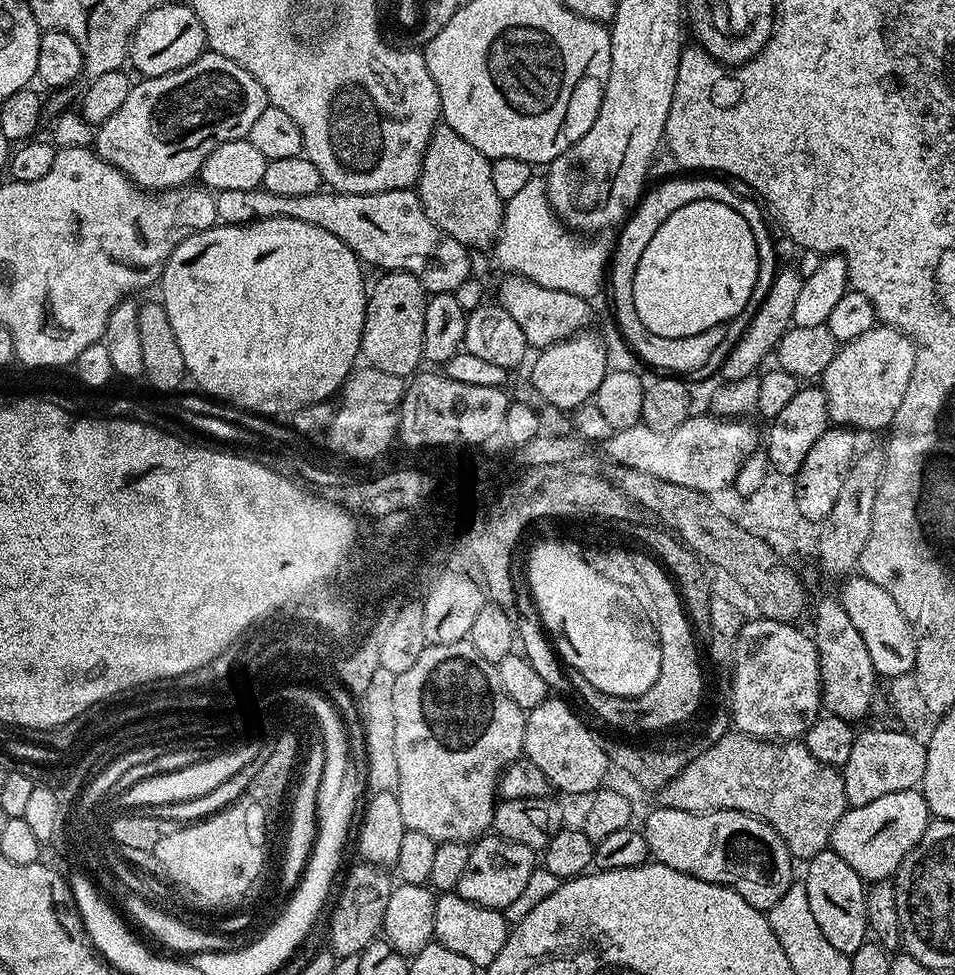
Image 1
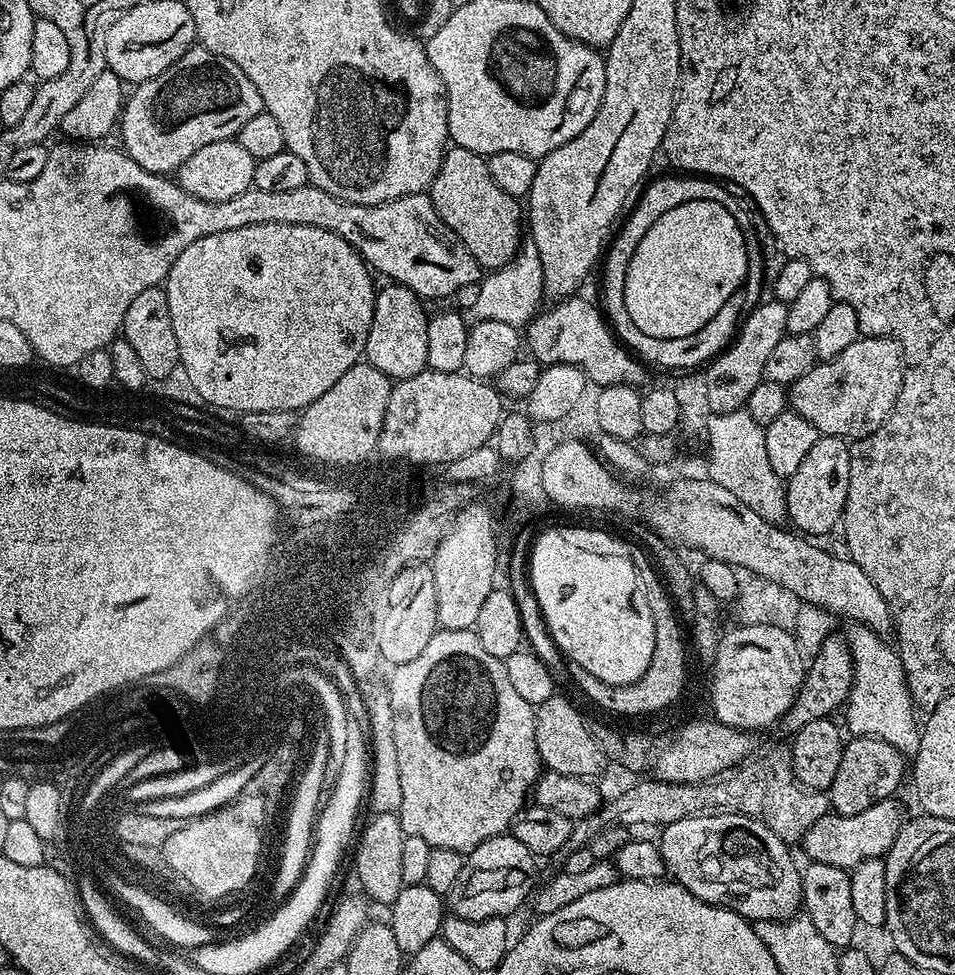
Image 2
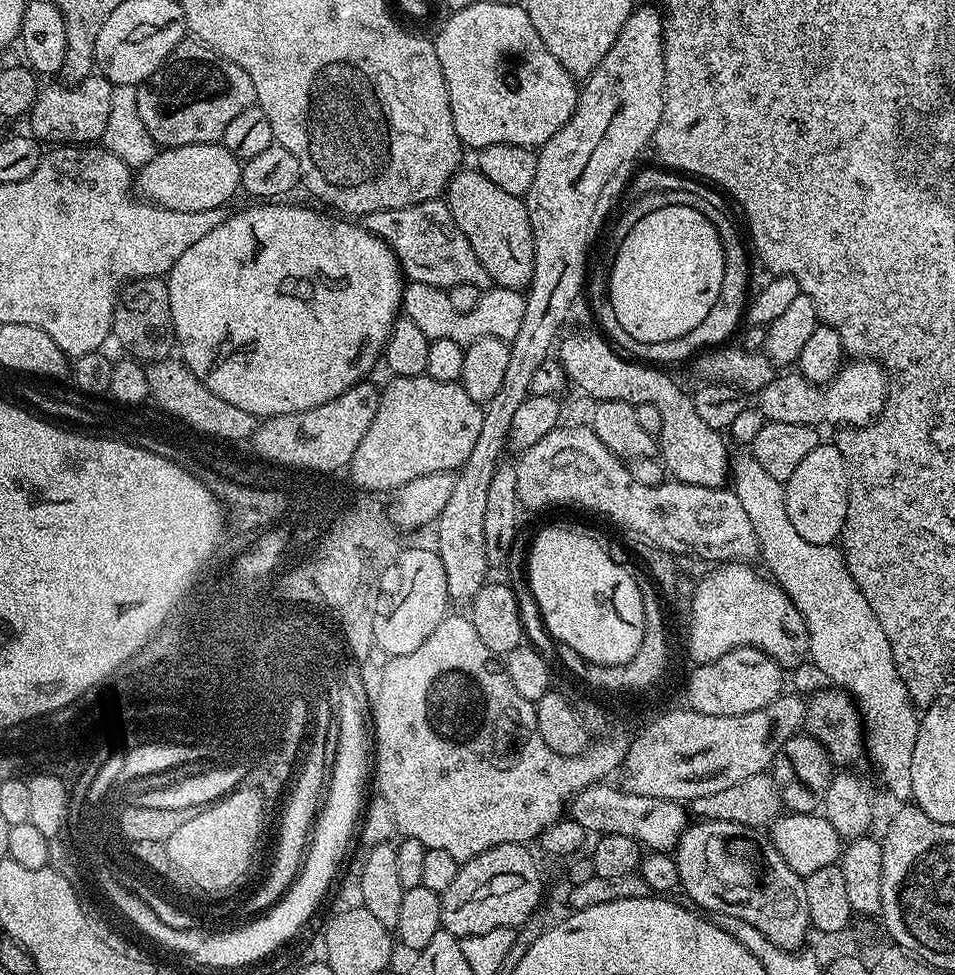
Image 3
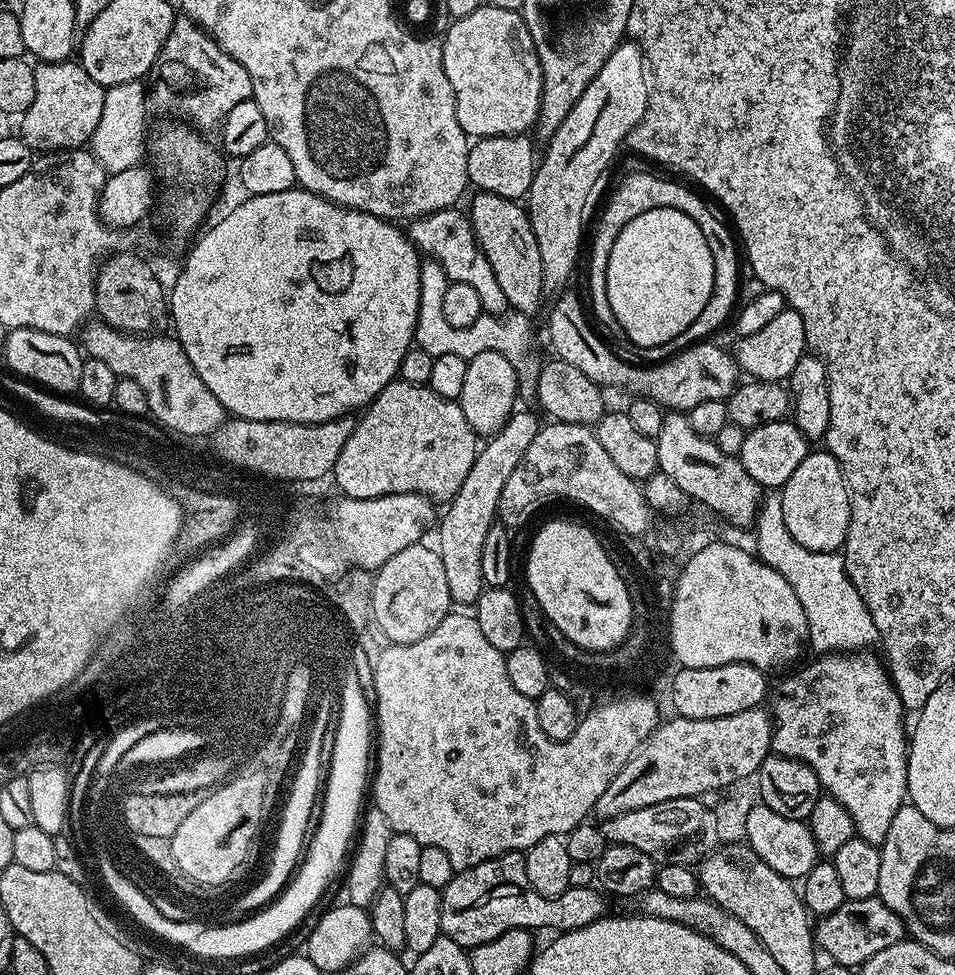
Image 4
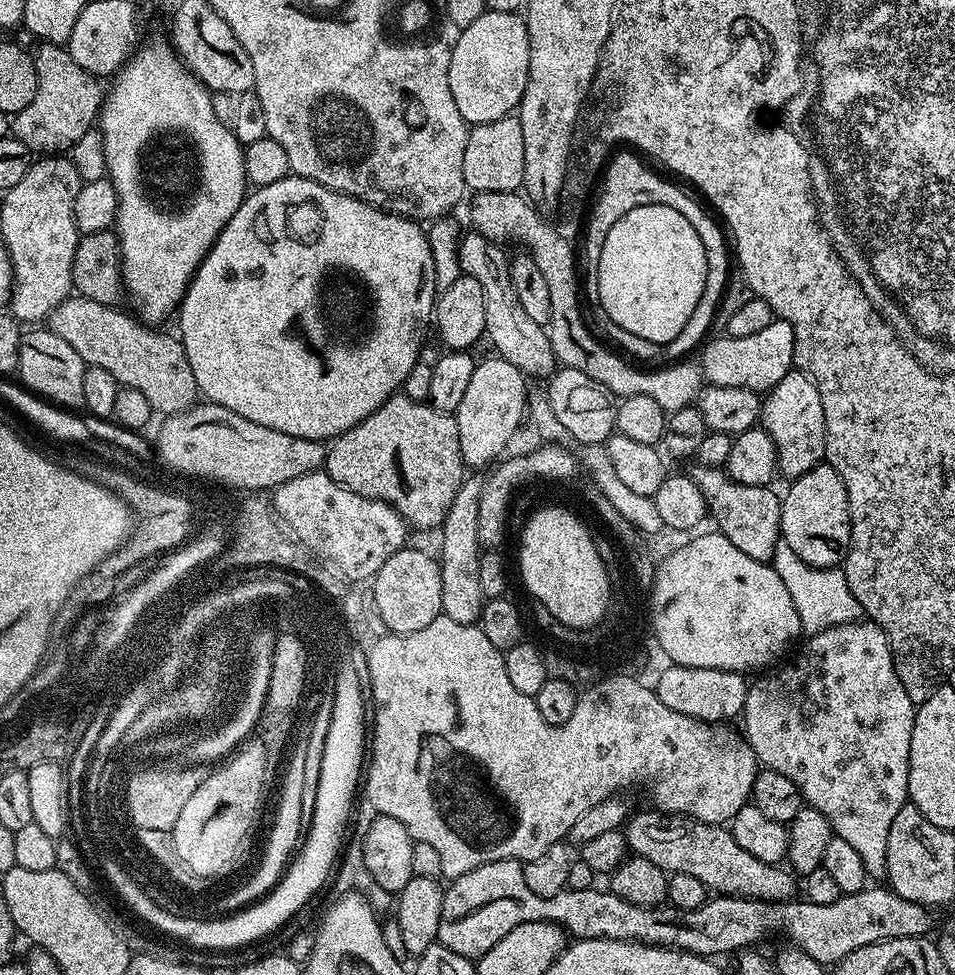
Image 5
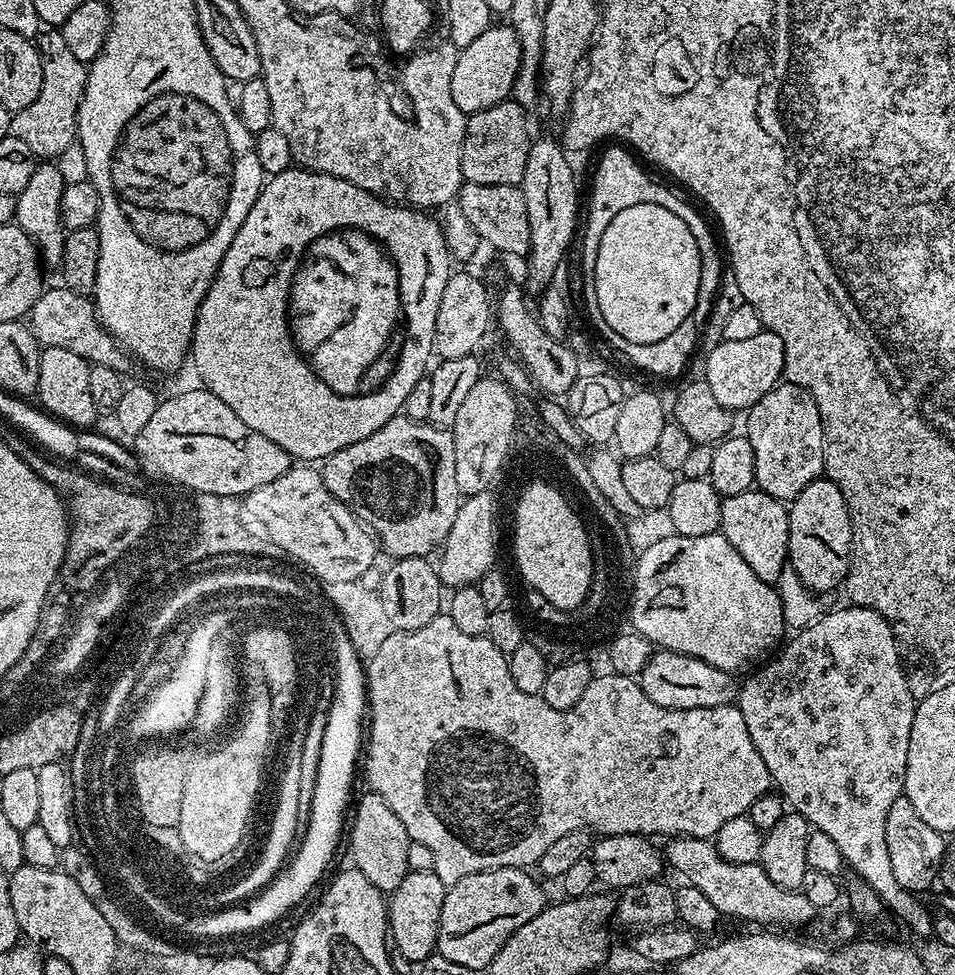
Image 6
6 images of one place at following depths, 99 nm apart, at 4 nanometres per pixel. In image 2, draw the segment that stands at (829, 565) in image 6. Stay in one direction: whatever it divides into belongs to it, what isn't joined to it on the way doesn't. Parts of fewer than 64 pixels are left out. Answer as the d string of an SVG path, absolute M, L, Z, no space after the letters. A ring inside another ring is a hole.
M821 436L818 442L814 442L814 447L806 454L806 458L802 461L802 466L798 466L798 470L794 470L792 476L786 480L786 503L788 506L787 519L792 520L791 527L797 533L803 534L808 538L820 538L816 536L824 536L832 527L841 523L844 507L846 506L846 498L850 490L850 444L847 440L839 440L837 436Z

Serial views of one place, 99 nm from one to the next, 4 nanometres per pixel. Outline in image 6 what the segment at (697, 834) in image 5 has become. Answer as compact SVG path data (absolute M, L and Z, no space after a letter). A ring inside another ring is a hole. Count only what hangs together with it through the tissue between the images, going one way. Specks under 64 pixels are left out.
M678 836L667 841L668 849L662 852L663 859L676 872L685 876L693 888L702 890L710 902L720 911L721 917L737 916L740 920L749 920L752 926L771 926L773 929L792 930L811 922L818 916L818 910L810 906L806 894L795 888L783 888L770 882L770 874L762 870L759 862L754 864L735 864L726 862L718 854L711 839L703 840L693 836Z

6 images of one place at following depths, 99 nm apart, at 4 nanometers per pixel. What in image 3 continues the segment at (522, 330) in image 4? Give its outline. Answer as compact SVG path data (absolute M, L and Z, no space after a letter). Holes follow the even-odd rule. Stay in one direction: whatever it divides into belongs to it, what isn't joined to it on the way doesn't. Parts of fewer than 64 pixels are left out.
M408 280L404 286L402 312L410 318L410 322L418 325L418 330L426 334L429 342L440 338L450 338L450 342L467 346L491 336L511 342L514 334L518 334L522 326L524 296L514 289L492 286L481 295L478 306L474 306L474 310L459 312L454 310L454 306L450 306L450 298L445 289L426 286L426 282Z

